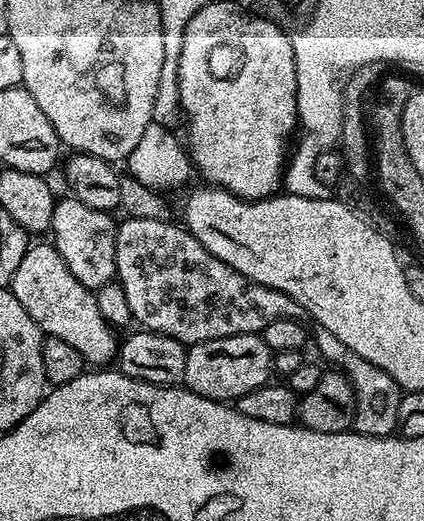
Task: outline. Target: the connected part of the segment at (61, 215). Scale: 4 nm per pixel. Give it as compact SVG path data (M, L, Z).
M75 198L57 199L50 229L51 243L62 254L62 262L70 266L70 274L82 282L82 286L98 289L116 280L116 229L113 213L94 210L86 202Z

